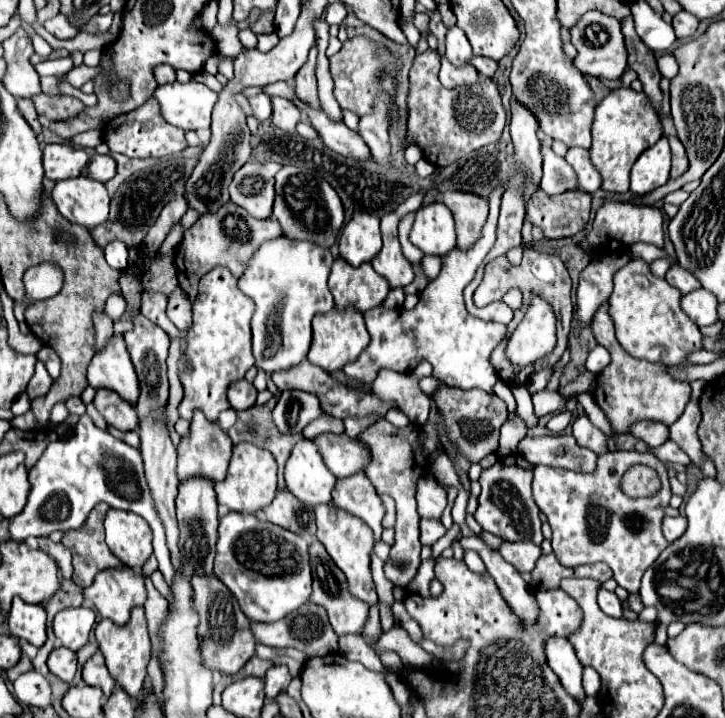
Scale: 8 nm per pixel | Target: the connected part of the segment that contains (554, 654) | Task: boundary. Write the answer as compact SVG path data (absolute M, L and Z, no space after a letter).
M547 638L545 654L547 654L549 668L559 676L567 692L579 700L585 700L585 690L581 686L583 664L575 656L569 640L567 638Z

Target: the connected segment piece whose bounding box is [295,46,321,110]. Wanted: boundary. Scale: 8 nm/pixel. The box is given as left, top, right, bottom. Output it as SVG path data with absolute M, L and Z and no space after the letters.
M317 46L311 48L309 60L303 64L303 68L295 76L295 94L299 100L303 100L311 108L319 108L317 98L317 80L315 80L315 60L317 60Z

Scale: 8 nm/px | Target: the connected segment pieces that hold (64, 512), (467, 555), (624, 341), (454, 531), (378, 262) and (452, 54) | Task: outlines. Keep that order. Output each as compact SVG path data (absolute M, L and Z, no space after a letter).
M87 414L81 416L73 434L75 436L71 438L51 442L37 464L29 470L29 482L33 488L23 512L11 518L11 538L15 542L23 542L27 536L49 536L55 530L81 528L93 506L107 502L111 508L137 512L149 522L153 528L153 554L159 562L161 574L167 582L171 582L173 572L163 540L163 526L159 524L159 516L155 516L155 506L151 504L139 450L113 438L107 430L97 428Z
M465 550L463 552L463 560L465 560L465 564L473 570L473 572L485 572L485 564L483 564L483 560L479 558L479 554L477 552L473 552L473 550Z
M631 260L627 266L623 266L615 278L613 278L613 292L609 298L609 316L615 324L617 340L619 344L633 356L649 362L661 362L661 364L687 364L687 354L693 350L701 350L701 332L699 328L685 316L681 310L681 292L677 288L671 288L663 278L657 278L651 274L649 264L643 260Z
M454 523L453 526L446 532L446 534L432 546L431 559L436 560L443 550L450 547L459 532L460 527Z
M413 194L403 204L399 204L393 212L387 212L381 216L383 248L371 260L371 266L379 276L383 276L389 282L391 288L407 286L415 278L411 262L401 252L401 244L397 240L397 224L407 212L417 210L421 206L421 200L423 200L423 194Z
M453 26L451 30L447 30L447 60L457 66L457 68L463 68L471 62L471 44L467 40L467 36L463 34L461 28Z

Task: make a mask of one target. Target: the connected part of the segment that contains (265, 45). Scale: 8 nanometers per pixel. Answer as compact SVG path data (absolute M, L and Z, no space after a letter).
M261 34L257 38L259 38L257 50L261 50L261 52L269 52L271 48L275 48L279 44L279 36L277 34Z

